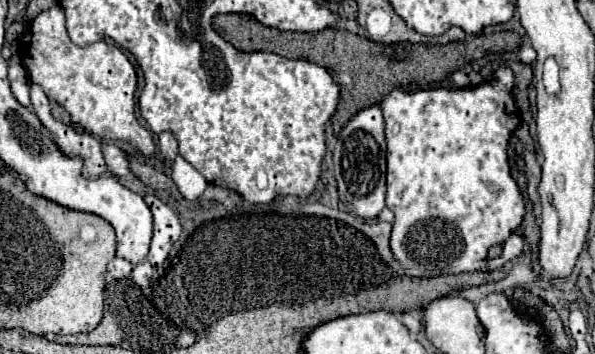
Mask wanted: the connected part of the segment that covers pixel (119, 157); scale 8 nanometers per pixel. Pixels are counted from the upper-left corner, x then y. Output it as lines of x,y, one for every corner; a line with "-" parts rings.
103,144
103,156
105,156
105,164
109,166
109,170
121,178
125,178
127,182
139,182
139,178
131,172
131,160
125,156
125,152
115,146
115,144

